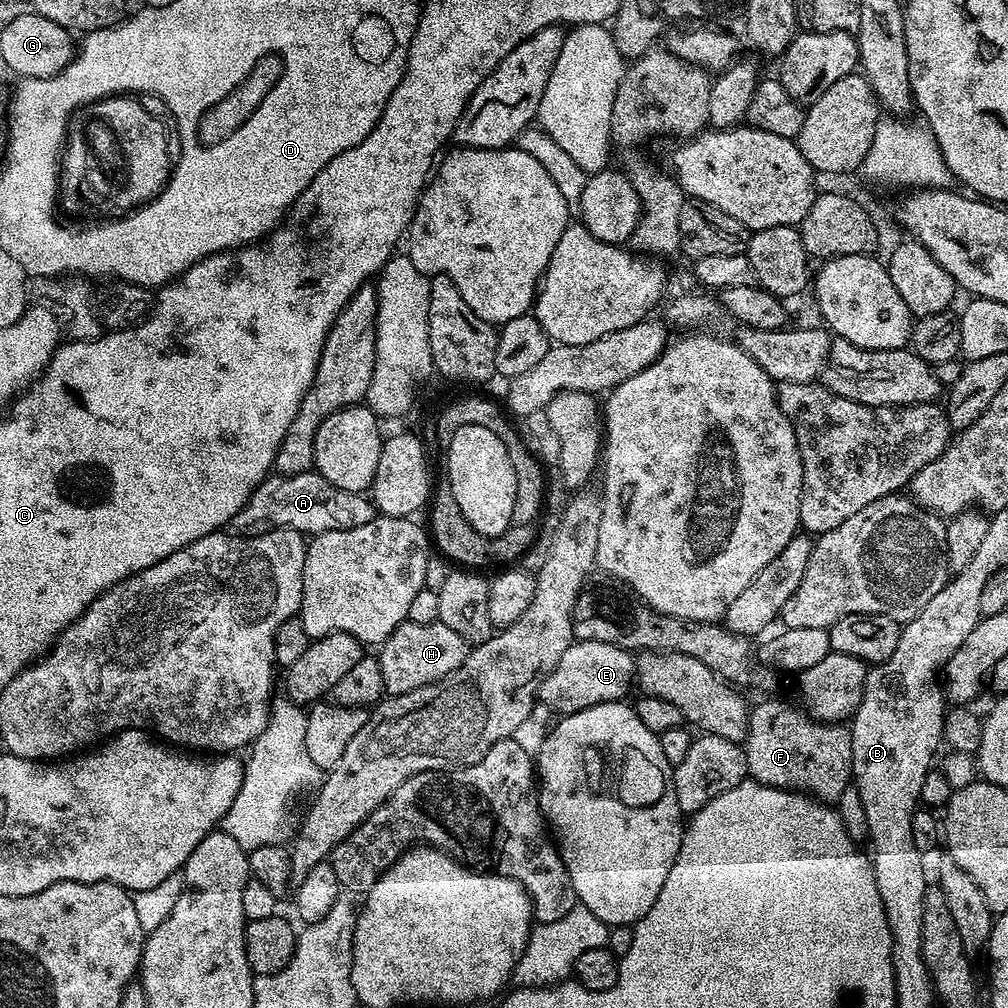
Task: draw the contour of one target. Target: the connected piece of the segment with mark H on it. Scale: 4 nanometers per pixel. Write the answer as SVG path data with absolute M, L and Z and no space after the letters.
M405 620L403 624L396 627L394 634L390 634L390 638L386 638L378 648L378 659L382 666L382 678L384 679L384 691L394 696L401 696L410 690L418 690L422 686L438 682L449 676L454 670L458 670L458 666L462 666L462 662L466 662L469 651L468 641L462 638L462 634L454 634L454 630L450 630L450 626L439 622L419 624L418 622Z

